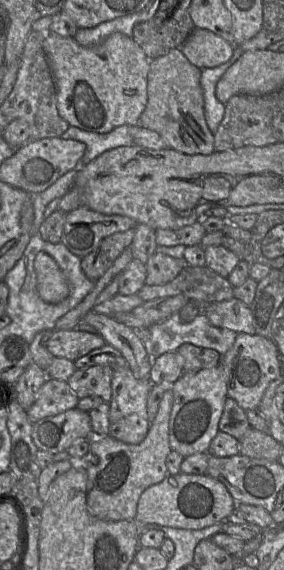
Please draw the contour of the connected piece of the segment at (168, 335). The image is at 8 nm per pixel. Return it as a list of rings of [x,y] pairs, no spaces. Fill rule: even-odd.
[[[200,312],[192,321],[183,322],[177,313],[163,322],[153,324],[148,329],[137,330],[148,355],[153,359],[167,352],[176,352],[184,343],[193,344],[202,348],[216,350],[222,357],[233,346],[238,333],[226,328],[212,325],[207,316]]]

